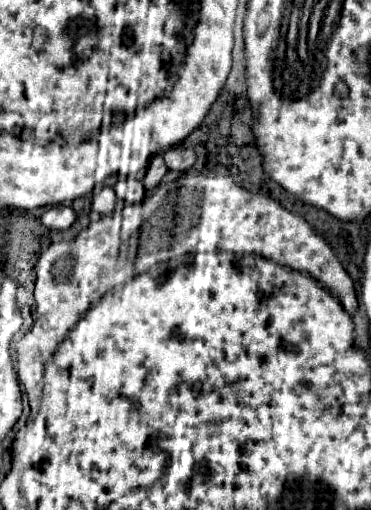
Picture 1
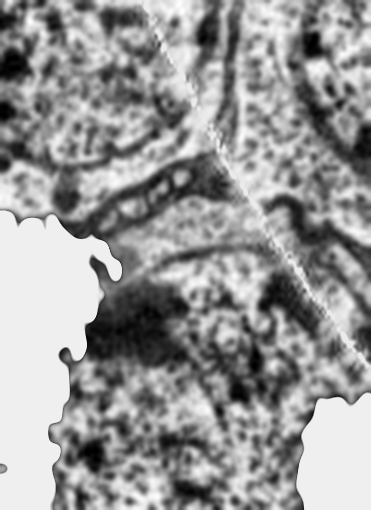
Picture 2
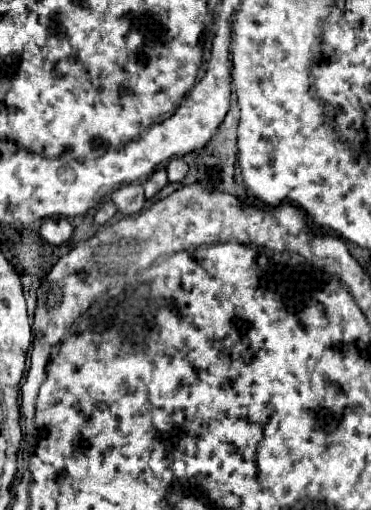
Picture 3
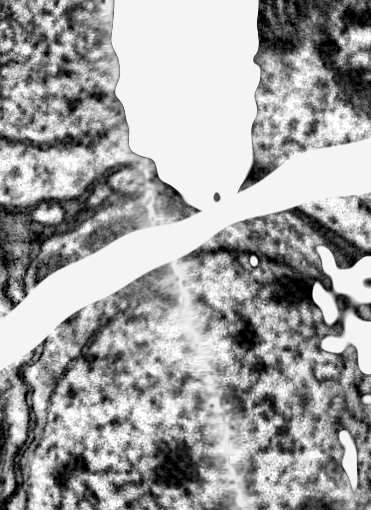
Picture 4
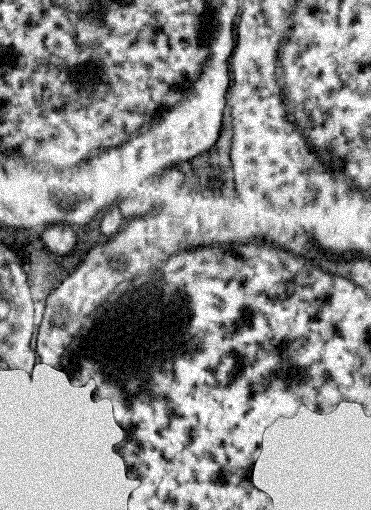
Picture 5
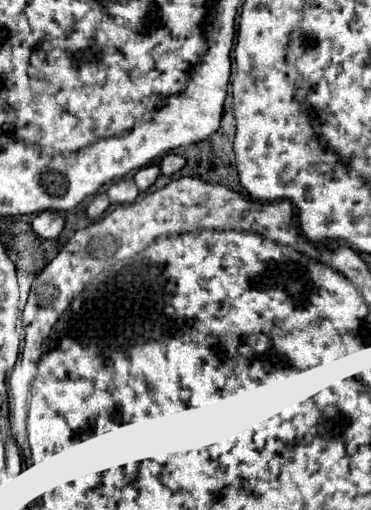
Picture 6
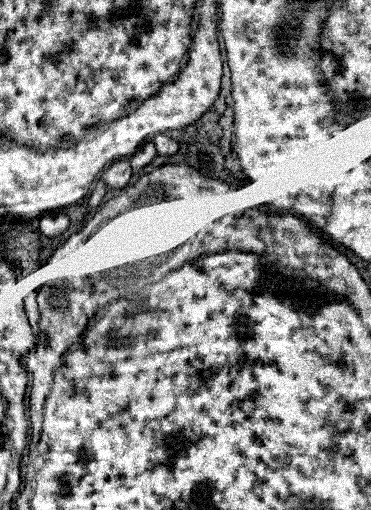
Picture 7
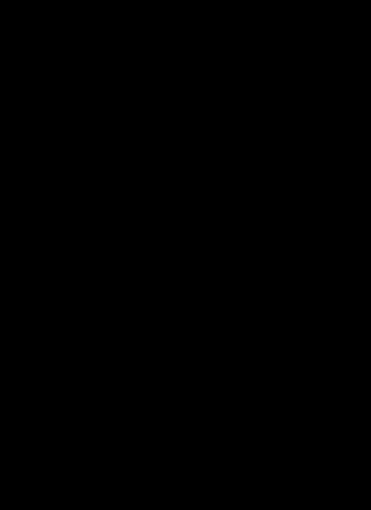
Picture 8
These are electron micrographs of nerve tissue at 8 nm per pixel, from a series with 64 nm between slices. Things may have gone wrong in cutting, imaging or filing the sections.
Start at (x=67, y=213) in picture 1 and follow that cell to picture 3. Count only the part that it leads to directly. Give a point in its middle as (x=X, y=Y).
(x=55, y=231)

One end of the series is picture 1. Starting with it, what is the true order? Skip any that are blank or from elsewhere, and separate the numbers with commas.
1, 4, 7, 3, 2, 6, 5

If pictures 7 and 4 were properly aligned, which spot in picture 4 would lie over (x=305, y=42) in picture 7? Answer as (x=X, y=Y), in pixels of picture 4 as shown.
(x=297, y=19)

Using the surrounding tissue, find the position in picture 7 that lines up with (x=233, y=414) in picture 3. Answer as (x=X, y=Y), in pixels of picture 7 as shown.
(x=234, y=416)

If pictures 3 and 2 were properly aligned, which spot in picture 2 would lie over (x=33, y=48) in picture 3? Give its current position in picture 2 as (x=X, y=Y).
(x=37, y=53)

